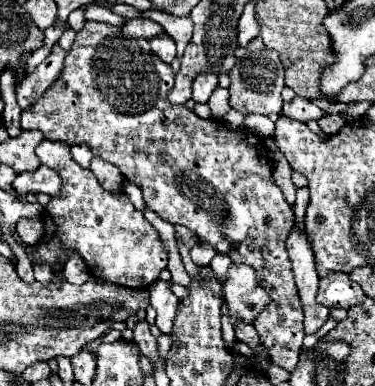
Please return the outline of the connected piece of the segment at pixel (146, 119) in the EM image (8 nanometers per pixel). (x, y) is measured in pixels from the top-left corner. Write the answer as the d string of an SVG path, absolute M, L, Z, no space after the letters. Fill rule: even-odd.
M86 22L86 26L76 32L76 40L72 44L72 48L68 50L68 56L64 60L64 68L62 68L62 76L48 88L48 92L34 104L30 106L26 112L22 112L22 130L42 130L44 136L52 142L66 142L70 146L74 144L86 144L94 156L100 156L102 160L114 164L122 176L130 182L134 182L136 186L142 188L144 192L144 200L146 200L146 206L152 208L160 218L168 220L170 224L182 224L186 226L188 230L194 230L196 236L208 244L212 244L220 254L228 254L232 258L232 262L236 264L250 264L258 276L262 276L262 284L266 284L266 290L270 292L270 304L268 304L268 310L262 312L262 316L258 316L258 324L254 324L258 336L260 336L260 342L262 346L268 350L270 354L270 360L272 364L284 368L284 370L294 370L296 364L298 364L298 352L302 348L302 338L304 338L304 312L302 312L302 304L298 300L298 294L296 294L296 288L294 288L294 276L292 276L292 268L290 268L290 260L288 260L288 252L286 252L286 238L292 230L292 222L294 222L294 214L292 214L292 208L290 204L284 200L284 194L280 188L276 188L276 184L272 182L272 166L268 162L268 152L266 152L266 146L262 142L262 138L258 138L256 134L240 128L240 130L228 130L228 126L220 120L202 120L198 118L194 112L190 112L186 106L172 106L166 96L168 96L168 90L172 88L174 84L174 72L172 72L172 66L158 60L158 56L150 50L150 44L148 40L144 38L130 38L130 36L124 36L118 28L110 26L110 24L102 24L102 22ZM226 218L228 218L228 228L232 228L232 238L224 236L224 230L226 228Z

